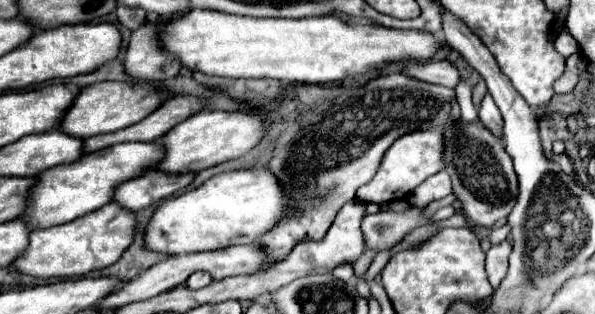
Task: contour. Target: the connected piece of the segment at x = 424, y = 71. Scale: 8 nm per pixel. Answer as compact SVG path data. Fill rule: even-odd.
M429 60L429 62L411 62L405 70L407 76L415 76L419 80L427 80L431 84L441 84L455 88L457 82L461 80L459 70L449 62L449 60Z

